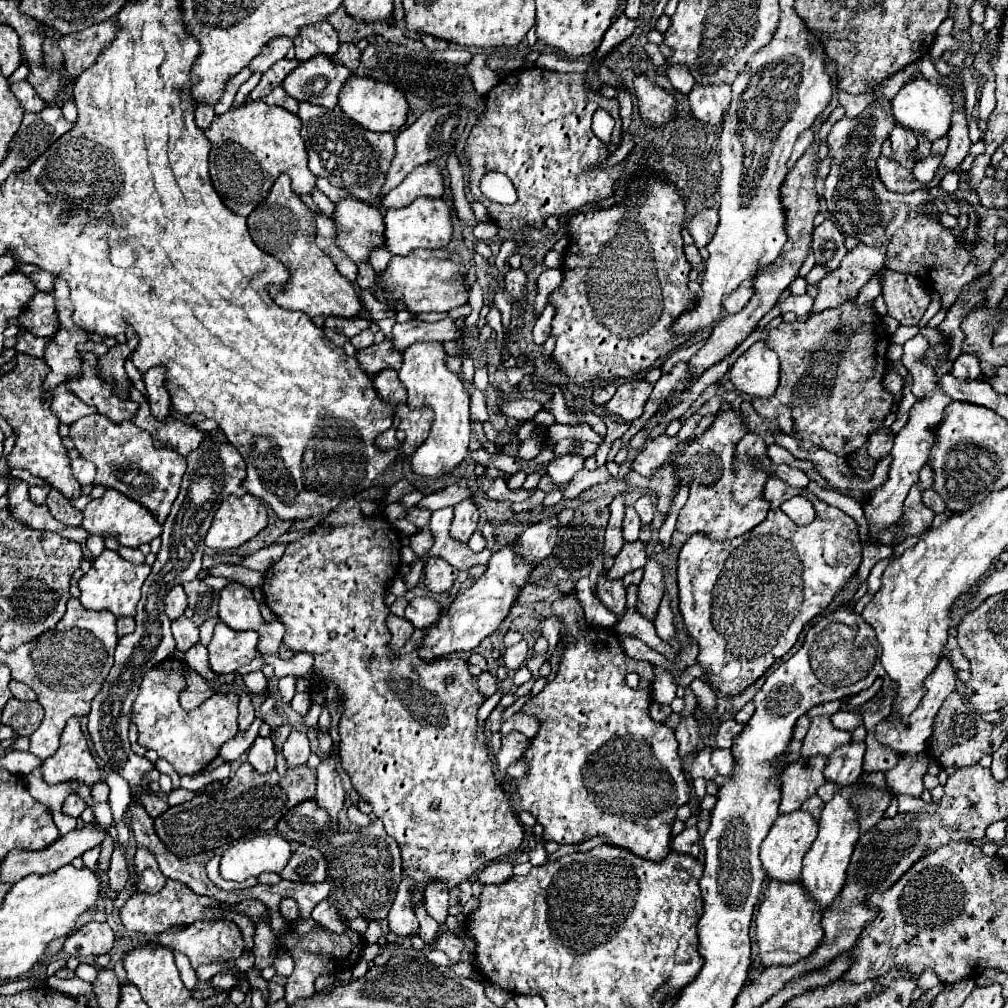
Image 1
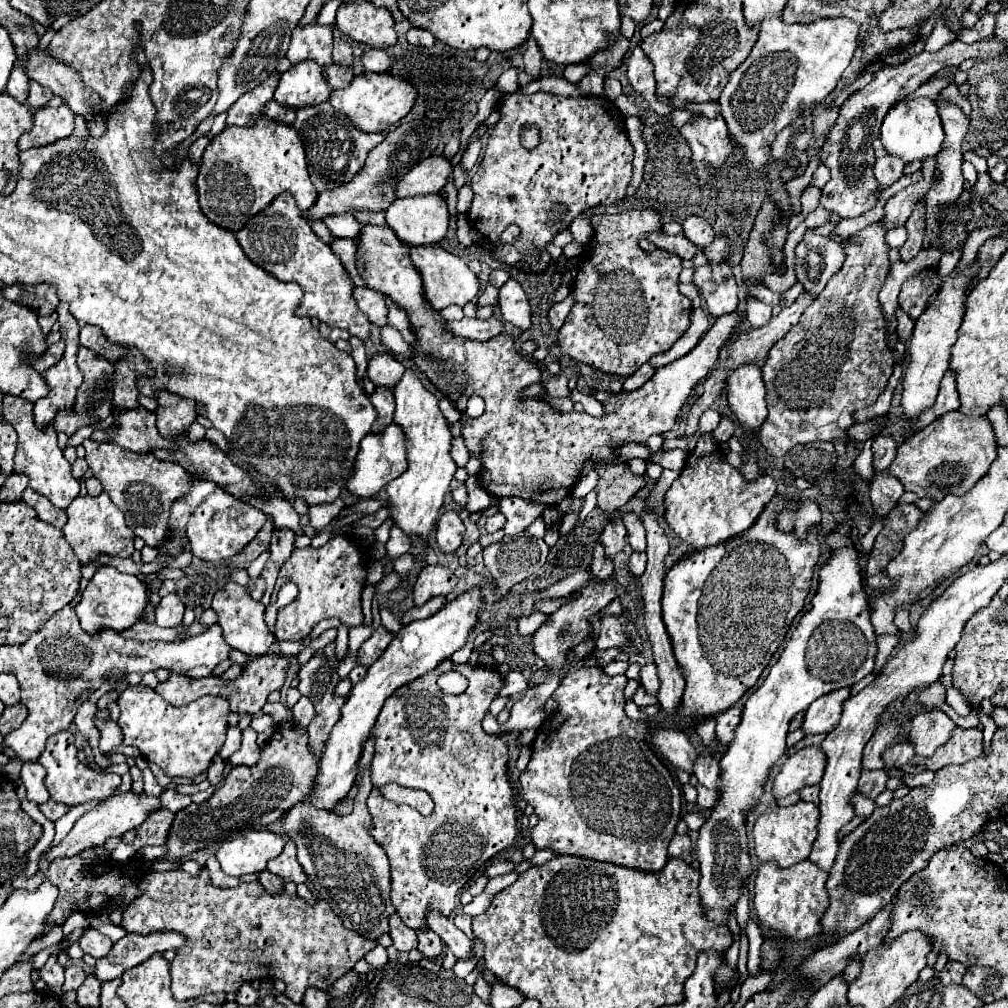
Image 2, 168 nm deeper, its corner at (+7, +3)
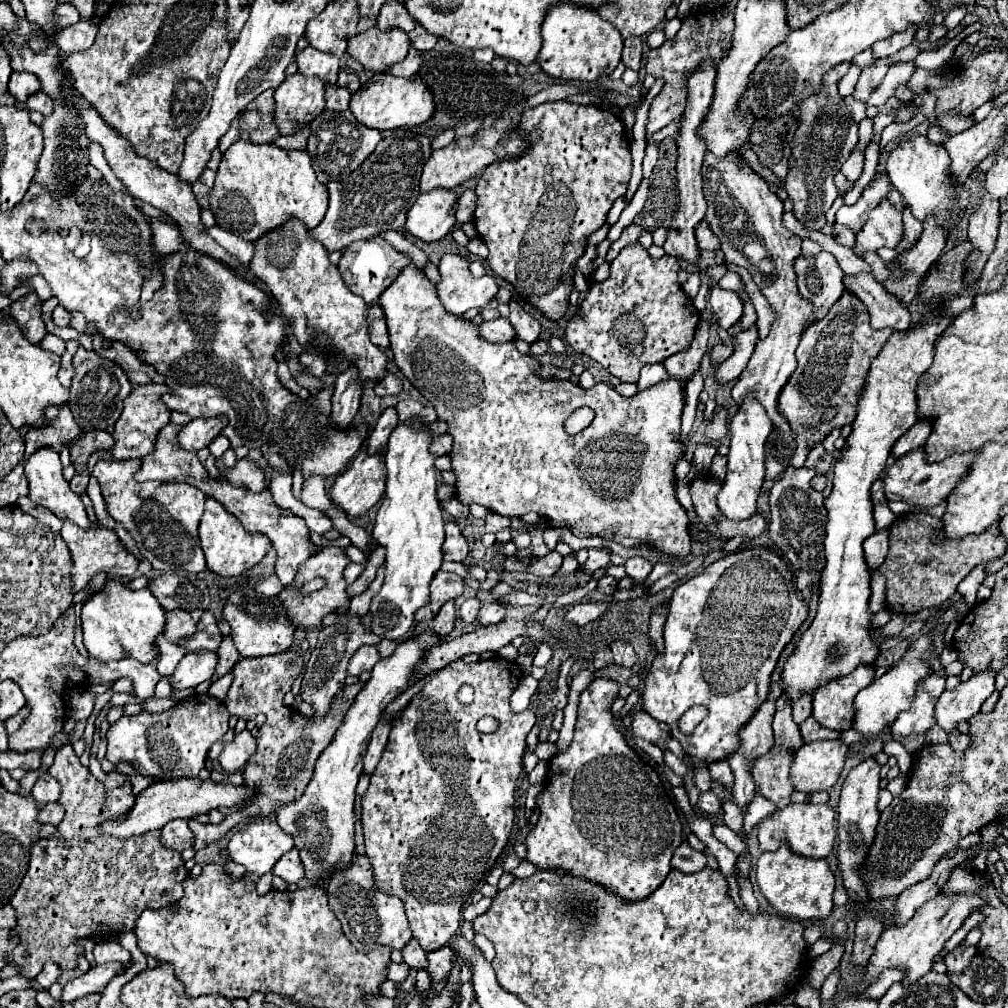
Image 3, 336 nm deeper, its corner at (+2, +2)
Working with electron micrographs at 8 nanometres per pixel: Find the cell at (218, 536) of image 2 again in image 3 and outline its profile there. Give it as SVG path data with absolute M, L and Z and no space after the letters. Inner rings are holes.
M206 498L206 510L198 532L200 532L200 546L204 550L206 564L218 576L240 576L248 572L250 568L262 562L268 548L272 546L270 540L266 540L266 536L248 534L238 522L238 518L230 516L230 512L226 512L222 504L218 504L214 498Z

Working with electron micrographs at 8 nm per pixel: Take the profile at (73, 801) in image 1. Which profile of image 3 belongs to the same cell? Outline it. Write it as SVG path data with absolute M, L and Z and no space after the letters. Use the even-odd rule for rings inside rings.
M52 802L52 804L46 804L40 814L38 814L38 822L40 824L52 824L52 826L58 826L62 822L62 816L64 816L64 808L58 804L58 802Z

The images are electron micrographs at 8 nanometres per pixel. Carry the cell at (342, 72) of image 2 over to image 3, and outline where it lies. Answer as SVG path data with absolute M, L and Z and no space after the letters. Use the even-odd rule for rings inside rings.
M326 86L326 110L334 110L334 112L342 112L348 110L348 102L350 102L350 92L346 88L338 88L338 86Z

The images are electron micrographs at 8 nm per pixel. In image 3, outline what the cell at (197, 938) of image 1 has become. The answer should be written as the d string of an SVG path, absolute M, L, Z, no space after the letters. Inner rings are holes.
M102 964L102 966L94 966L90 968L86 974L82 974L80 978L70 980L60 996L60 1002L74 1002L82 996L94 994L94 992L102 992L106 988L106 984L110 982L112 976L116 976L122 968L118 964Z

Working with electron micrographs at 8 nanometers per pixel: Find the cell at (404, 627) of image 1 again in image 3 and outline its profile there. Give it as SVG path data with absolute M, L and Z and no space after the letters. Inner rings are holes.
M362 646L362 648L350 658L348 674L350 674L350 676L358 676L358 674L364 672L364 670L370 672L378 660L380 660L380 656L378 656L378 652L376 652L376 646Z

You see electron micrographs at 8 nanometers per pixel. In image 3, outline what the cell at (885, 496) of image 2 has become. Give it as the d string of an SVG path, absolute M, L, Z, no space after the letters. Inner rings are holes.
M888 530L874 532L870 538L866 538L866 542L864 542L864 558L866 558L866 564L868 564L870 572L880 568L880 564L886 558L886 552L888 552Z

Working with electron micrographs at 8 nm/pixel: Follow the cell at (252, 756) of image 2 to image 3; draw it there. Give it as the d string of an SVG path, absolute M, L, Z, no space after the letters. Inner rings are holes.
M242 730L240 734L234 736L232 742L228 742L224 746L218 762L220 762L224 772L232 774L232 772L242 770L254 752L256 752L254 736L250 734L250 730Z

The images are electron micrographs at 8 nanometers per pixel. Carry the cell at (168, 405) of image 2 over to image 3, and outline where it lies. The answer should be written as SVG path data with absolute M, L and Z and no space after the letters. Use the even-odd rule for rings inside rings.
M226 416L216 418L194 418L190 424L186 424L180 432L180 444L182 448L190 452L198 452L200 448L208 448L210 442L222 434L226 428Z

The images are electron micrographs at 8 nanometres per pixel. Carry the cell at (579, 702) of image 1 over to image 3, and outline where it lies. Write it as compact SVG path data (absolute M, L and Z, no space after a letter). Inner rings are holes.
M596 678L580 694L572 746L550 760L548 786L544 786L536 798L540 804L540 818L526 836L526 860L540 870L564 870L570 876L586 878L616 892L616 896L626 902L640 902L668 876L672 852L682 844L682 824L656 770L636 756L624 734L614 726L610 704L614 702L616 692L618 684L614 680Z

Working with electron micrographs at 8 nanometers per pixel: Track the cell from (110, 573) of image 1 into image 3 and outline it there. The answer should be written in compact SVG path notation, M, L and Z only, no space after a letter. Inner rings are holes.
M108 580L104 590L94 594L84 606L82 606L82 628L84 628L84 646L88 648L90 656L100 660L100 662L110 662L110 660L122 660L122 658L134 658L142 664L150 664L158 652L156 648L156 638L158 634L164 632L164 624L166 624L166 612L164 608L158 604L158 600L154 600L154 594L148 588L136 590L132 592L124 582L120 580Z

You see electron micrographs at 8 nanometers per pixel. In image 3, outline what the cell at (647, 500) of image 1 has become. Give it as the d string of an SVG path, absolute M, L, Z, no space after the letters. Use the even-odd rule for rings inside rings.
M630 558L630 560L626 560L624 570L626 570L628 578L632 578L634 582L644 582L648 578L648 574L652 572L652 564L644 558Z

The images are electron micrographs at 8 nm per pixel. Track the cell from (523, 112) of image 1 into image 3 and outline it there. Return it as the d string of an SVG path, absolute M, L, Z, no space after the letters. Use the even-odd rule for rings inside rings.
M568 100L540 104L528 110L520 124L522 130L538 130L536 144L522 158L490 164L482 172L476 184L478 208L474 212L474 224L490 250L486 262L492 272L508 280L518 296L530 302L544 318L560 320L568 312L568 296L574 288L574 264L584 254L586 238L606 222L614 200L626 194L632 168L630 146L624 126L614 112Z

